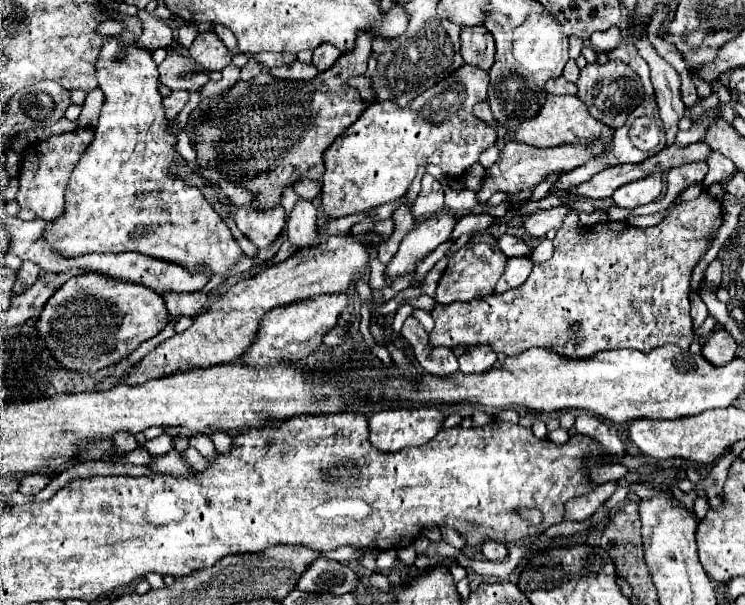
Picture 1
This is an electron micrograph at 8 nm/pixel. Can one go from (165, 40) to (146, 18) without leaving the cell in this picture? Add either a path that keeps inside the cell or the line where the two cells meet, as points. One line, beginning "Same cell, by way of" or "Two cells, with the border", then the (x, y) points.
Same cell, by way of (158, 29)

